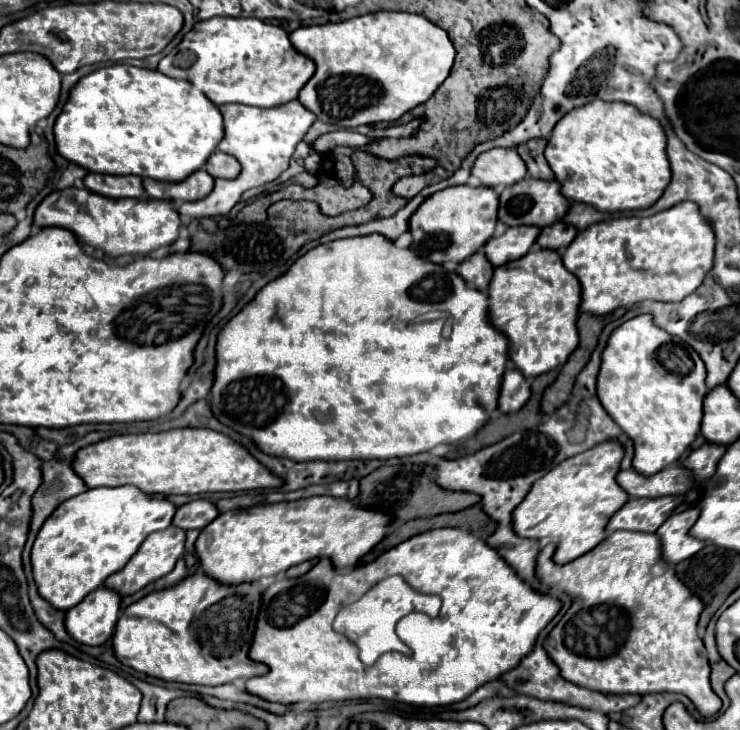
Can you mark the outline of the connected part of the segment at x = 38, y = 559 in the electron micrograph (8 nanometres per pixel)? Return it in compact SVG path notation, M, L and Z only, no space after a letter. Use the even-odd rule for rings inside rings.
M129 486L93 488L65 500L45 520L31 548L37 590L55 608L73 608L89 592L97 590L107 576L119 572L151 532L165 530L173 514L175 506L167 498L145 496Z

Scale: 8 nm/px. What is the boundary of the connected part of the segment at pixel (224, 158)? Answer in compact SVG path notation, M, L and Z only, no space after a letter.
M215 150L213 156L209 156L209 160L205 164L205 170L213 178L235 178L241 172L241 166L233 156Z

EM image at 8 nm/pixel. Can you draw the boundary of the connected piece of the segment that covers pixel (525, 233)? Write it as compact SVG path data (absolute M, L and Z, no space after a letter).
M517 226L517 228L507 228L503 236L493 236L487 240L483 246L483 252L487 260L493 266L503 266L507 262L519 260L529 252L537 238L539 230L533 226Z

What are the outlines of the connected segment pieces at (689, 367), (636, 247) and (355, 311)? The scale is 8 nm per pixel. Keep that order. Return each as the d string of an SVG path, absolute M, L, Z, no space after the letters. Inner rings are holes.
M641 314L617 326L609 336L609 342L601 356L601 370L597 376L597 396L605 412L615 420L615 424L633 440L635 456L633 470L639 474L657 474L663 468L675 464L681 454L691 446L699 434L701 416L703 416L703 398L705 388L705 366L701 358L683 346L675 336L653 324L649 314Z
M679 202L669 210L657 212L649 218L617 218L607 222L597 222L581 230L575 240L563 252L563 266L573 272L581 284L583 300L579 304L581 312L591 312L595 316L609 314L615 308L633 306L643 300L657 302L679 302L699 288L705 274L713 266L715 234L707 220L697 210L693 202Z
M381 234L343 238L329 244L321 244L297 258L283 276L263 286L253 298L253 302L249 302L239 314L235 314L223 326L223 330L217 336L217 364L213 370L215 378L207 402L211 406L213 416L217 416L221 424L253 440L257 448L261 448L261 452L269 456L285 456L289 460L389 460L429 452L439 444L453 444L465 440L471 434L475 434L497 408L499 384L507 366L507 338L489 324L485 300L487 296L483 292L463 284L463 280L455 272L445 272L443 266L427 262L415 256L411 250L395 248L393 242L383 238ZM431 310L447 312L453 318L451 336L433 342L415 340L413 324L425 321L413 320ZM321 406L327 406L325 414L321 412Z

